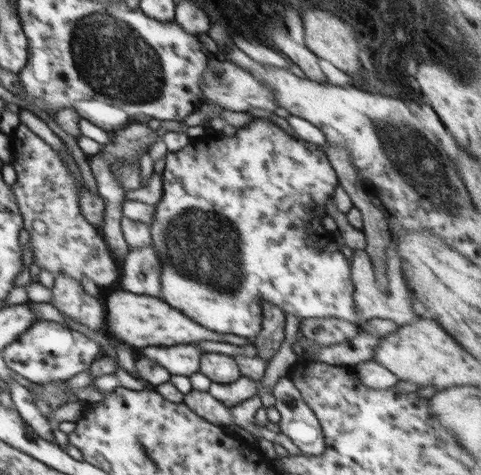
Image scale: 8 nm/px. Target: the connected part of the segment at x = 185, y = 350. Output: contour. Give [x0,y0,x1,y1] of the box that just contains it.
[142,344,203,376]

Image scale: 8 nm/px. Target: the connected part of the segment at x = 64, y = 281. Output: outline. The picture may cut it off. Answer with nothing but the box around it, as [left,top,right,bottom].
[51,273,104,332]

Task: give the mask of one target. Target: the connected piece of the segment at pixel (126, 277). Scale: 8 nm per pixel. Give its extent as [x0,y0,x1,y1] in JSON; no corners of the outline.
[120,244,162,296]

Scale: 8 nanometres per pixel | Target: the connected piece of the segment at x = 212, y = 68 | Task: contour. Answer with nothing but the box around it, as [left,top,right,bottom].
[201,58,278,113]

